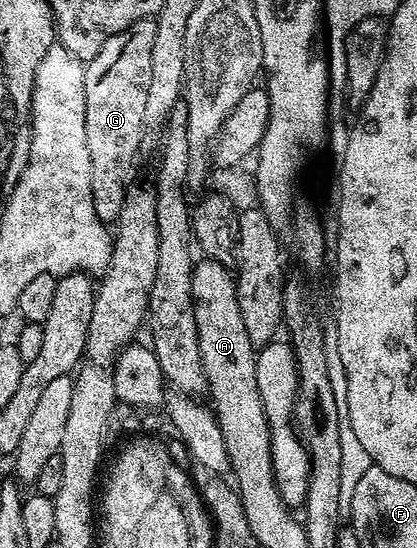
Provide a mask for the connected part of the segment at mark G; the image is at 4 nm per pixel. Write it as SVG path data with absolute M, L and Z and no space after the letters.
M154 18L142 19L109 37L109 41L101 45L101 53L85 65L85 137L89 137L93 209L97 209L99 220L108 225L118 220L129 185L136 182L135 162L143 147L145 101L149 98L156 37Z

